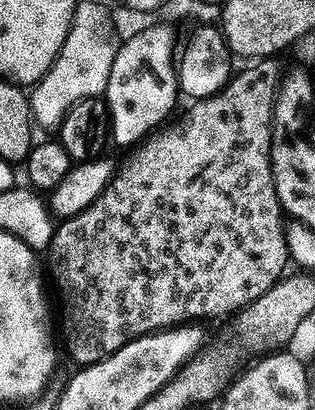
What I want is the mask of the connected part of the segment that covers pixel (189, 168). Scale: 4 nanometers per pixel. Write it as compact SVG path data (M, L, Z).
M273 58L253 63L245 67L248 68L245 72L237 71L231 83L218 95L193 103L188 117L181 122L180 128L172 128L169 132L163 131L161 134L153 135L143 147L135 151L136 157L125 168L123 166L117 171L108 189L89 209L72 219L65 219L57 227L50 249L52 276L56 279L61 302L68 307L64 340L68 343L68 352L72 355L76 366L80 368L94 366L118 354L118 350L122 350L122 346L126 346L132 340L150 336L155 332L165 332L168 328L182 328L204 322L200 320L220 320L223 316L235 317L244 308L258 302L262 294L266 294L285 279L290 262L284 259L286 240L280 240L280 228L286 224L286 217L278 202L278 190L274 186L272 173L272 133L276 123L276 99L286 75L285 69L280 69L280 62L279 59Z

